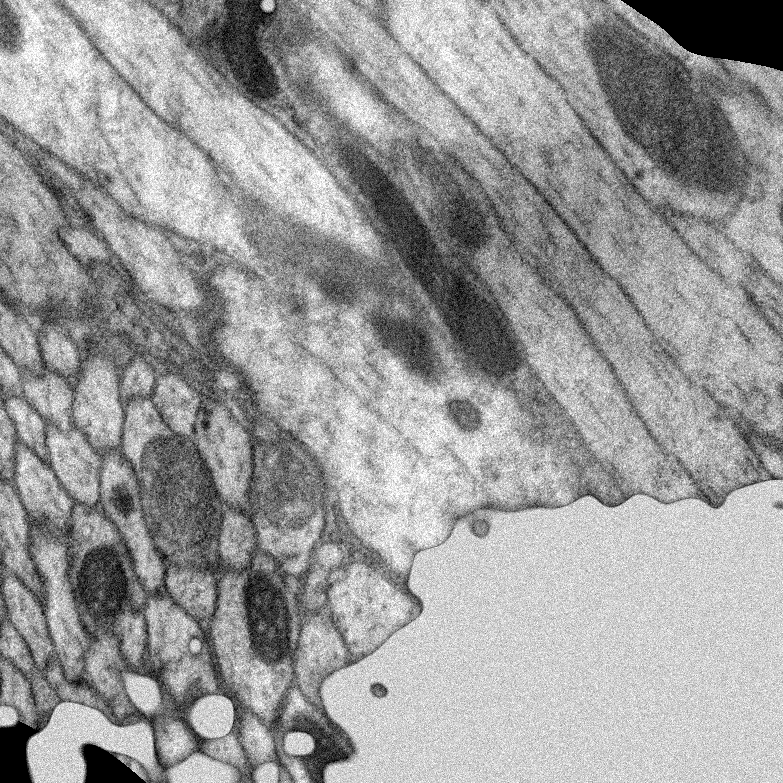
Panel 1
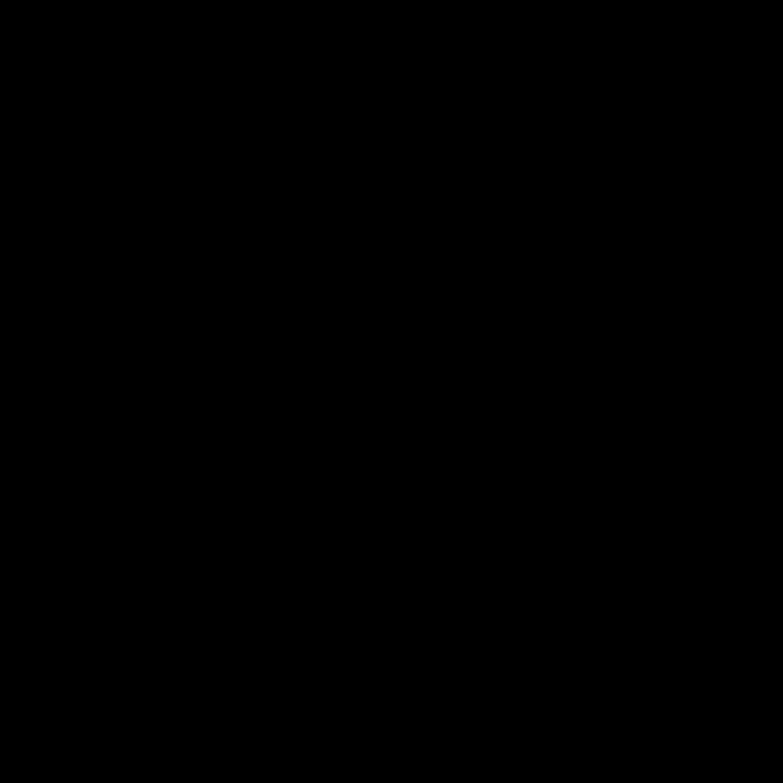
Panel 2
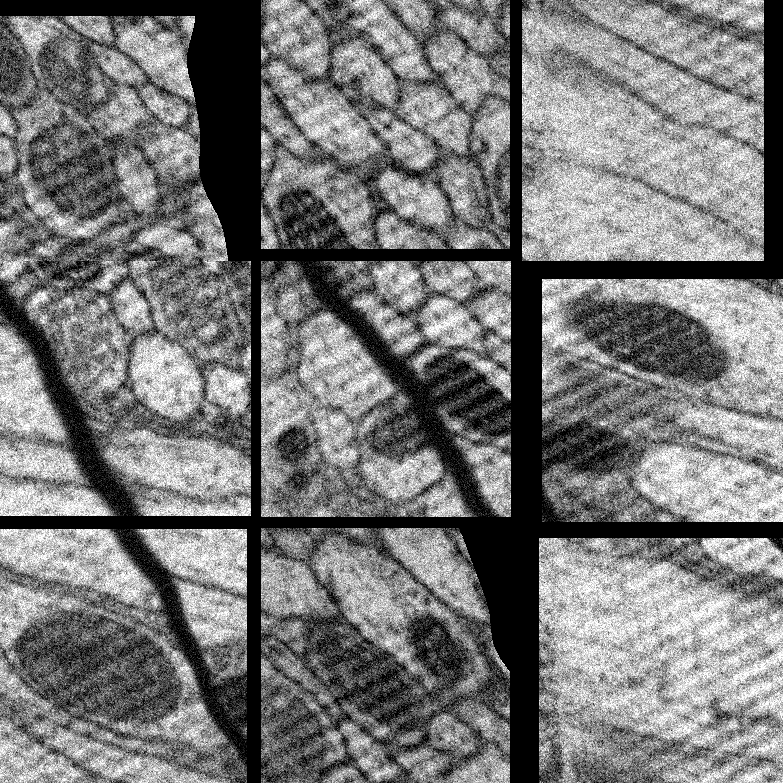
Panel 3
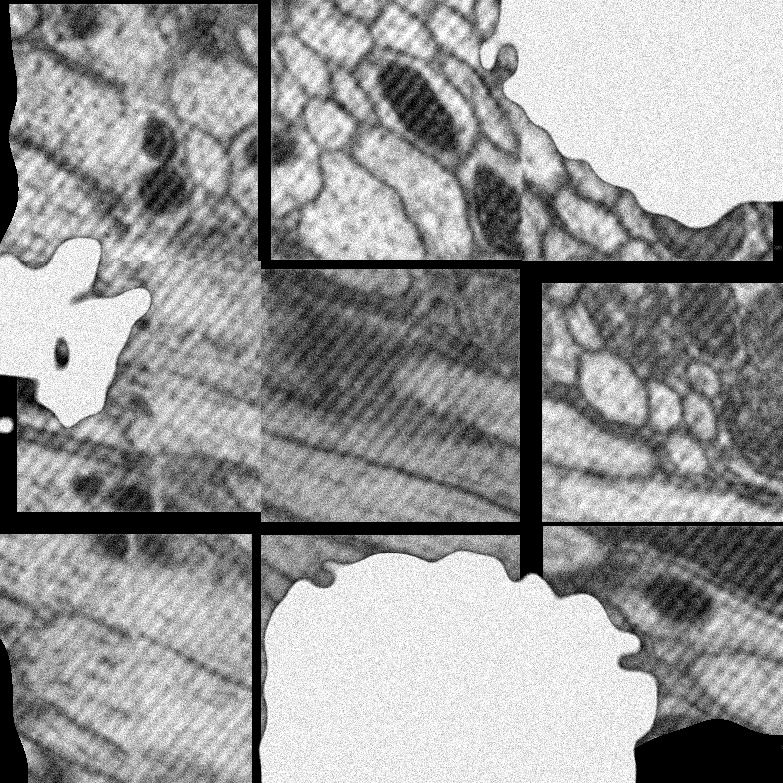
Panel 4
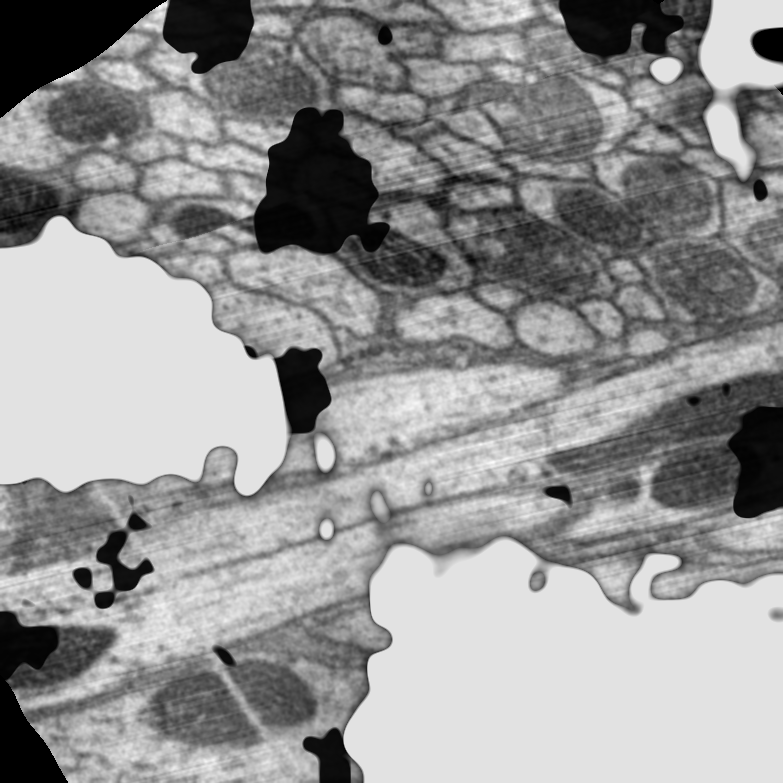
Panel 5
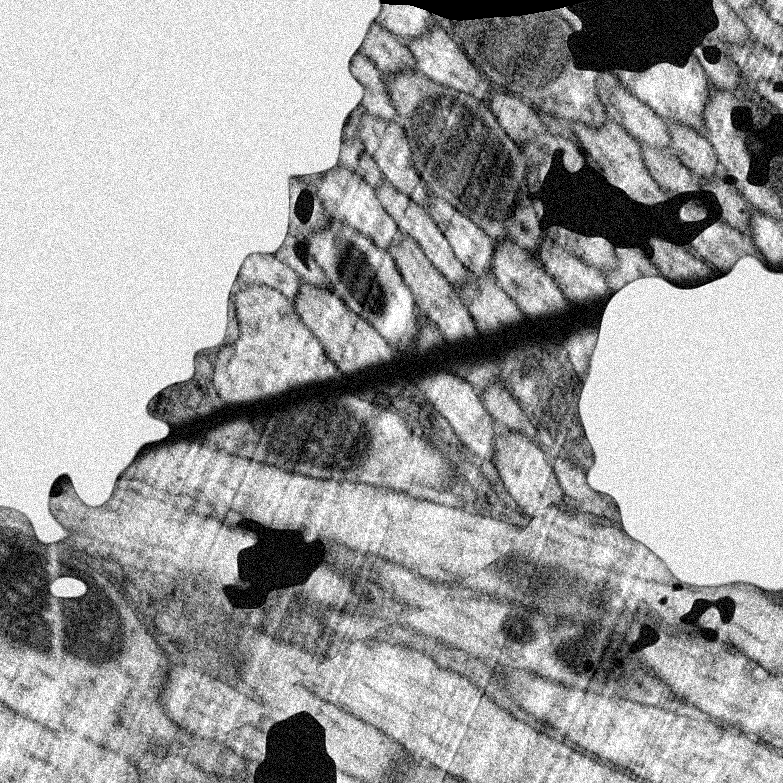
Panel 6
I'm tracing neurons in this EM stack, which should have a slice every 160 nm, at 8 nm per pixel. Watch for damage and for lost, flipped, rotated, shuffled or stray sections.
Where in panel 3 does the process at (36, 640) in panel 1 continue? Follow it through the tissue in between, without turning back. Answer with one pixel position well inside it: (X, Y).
(292, 664)

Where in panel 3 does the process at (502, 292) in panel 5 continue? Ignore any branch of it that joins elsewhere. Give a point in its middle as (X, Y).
(131, 307)

